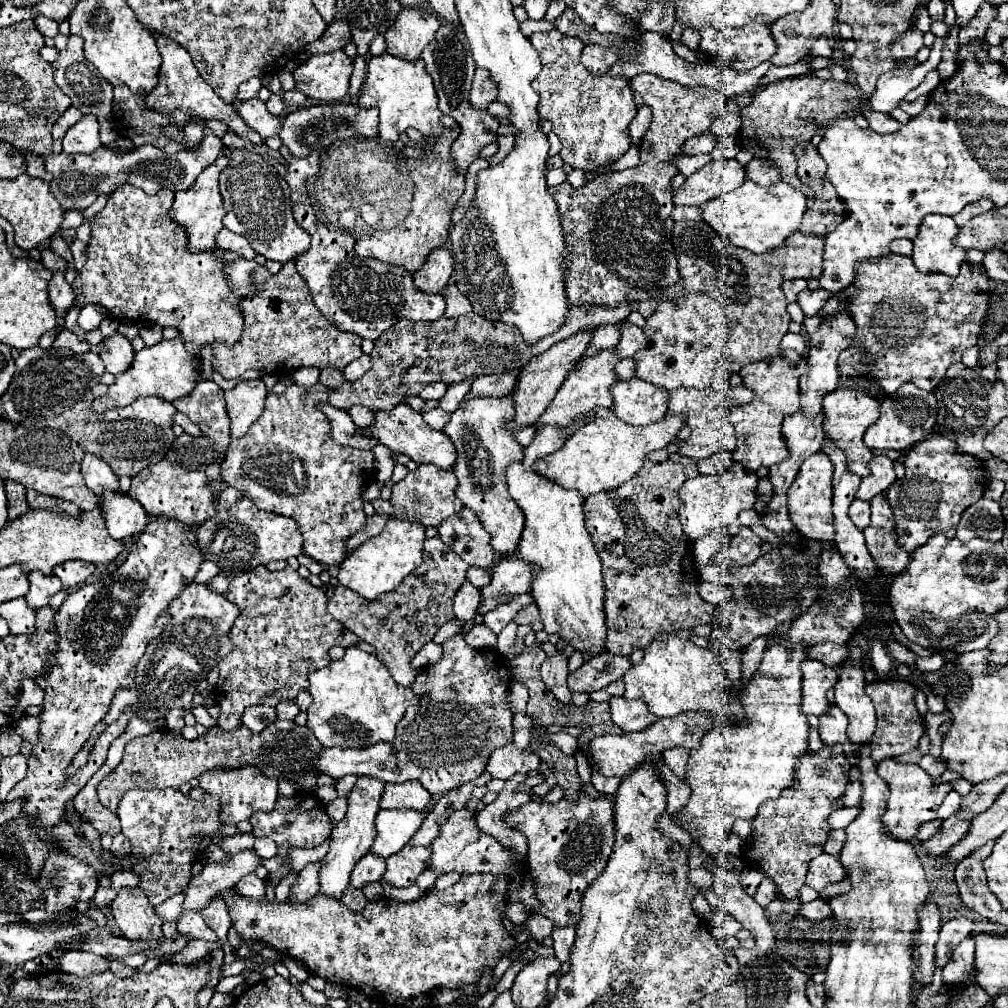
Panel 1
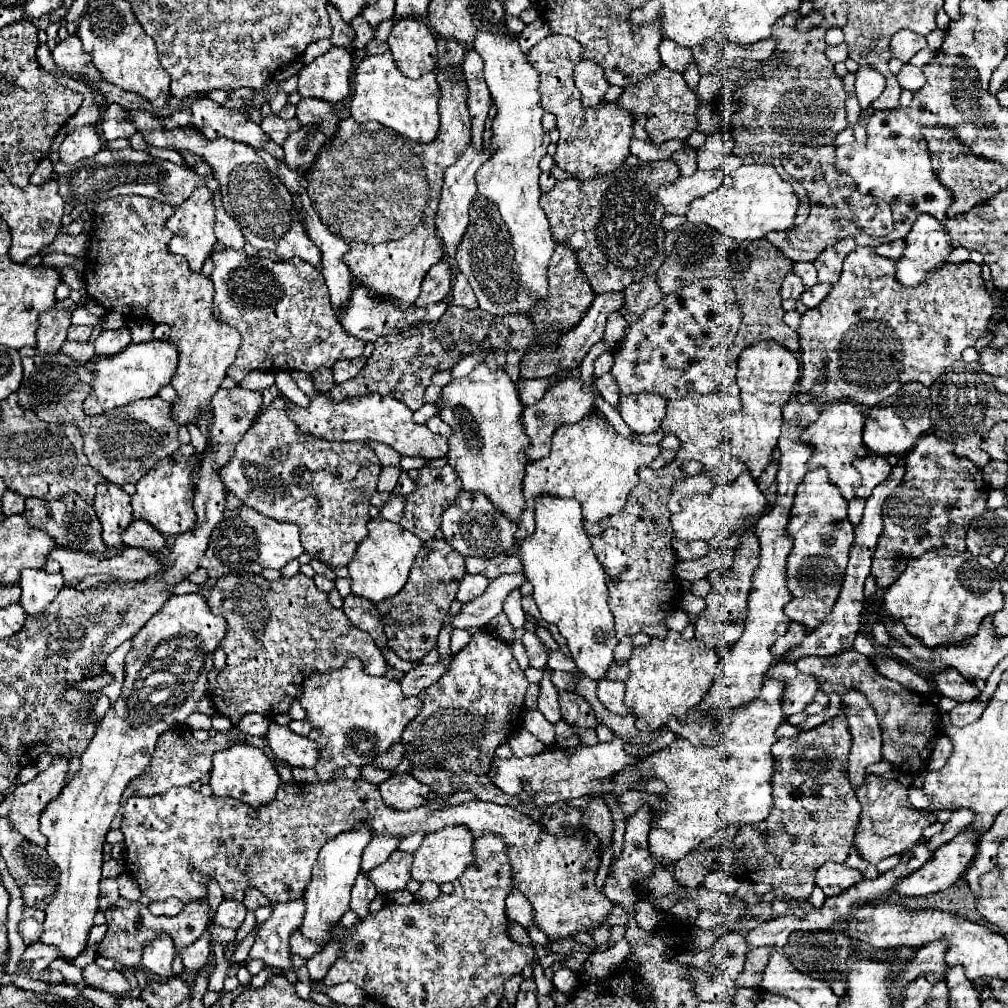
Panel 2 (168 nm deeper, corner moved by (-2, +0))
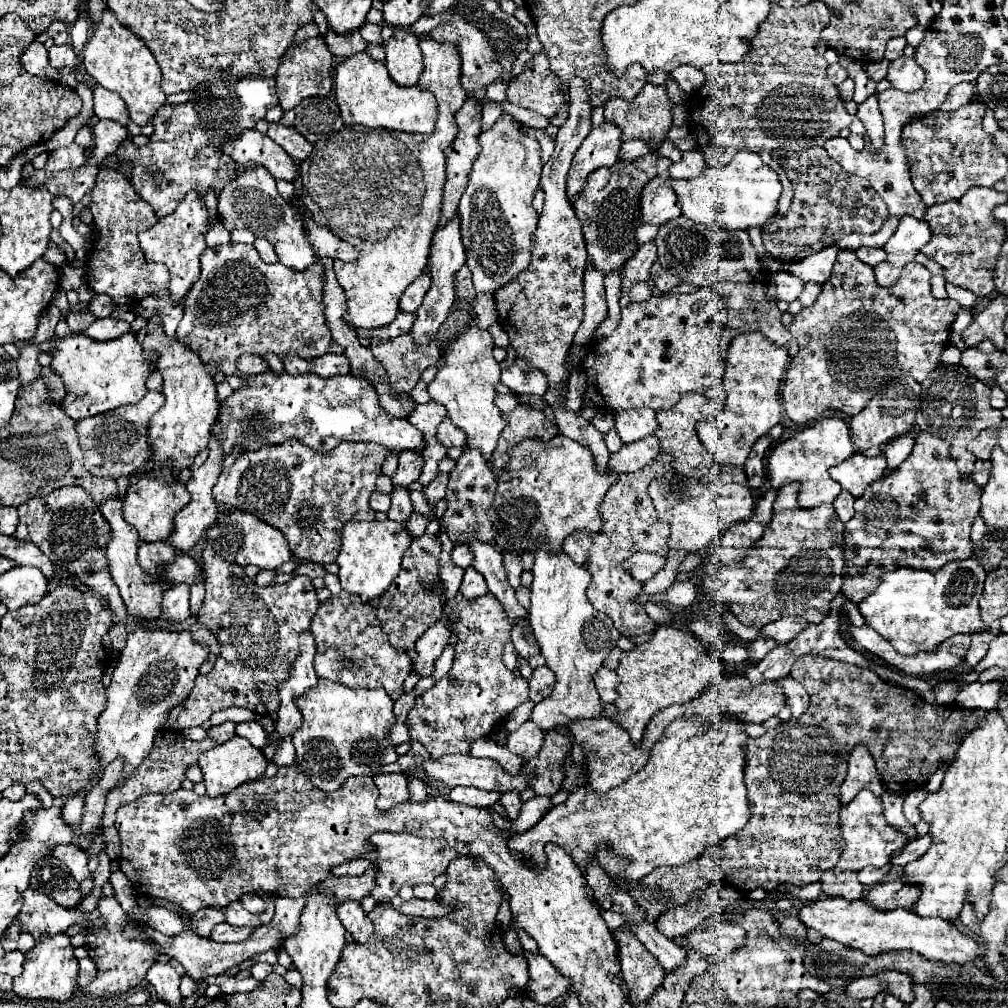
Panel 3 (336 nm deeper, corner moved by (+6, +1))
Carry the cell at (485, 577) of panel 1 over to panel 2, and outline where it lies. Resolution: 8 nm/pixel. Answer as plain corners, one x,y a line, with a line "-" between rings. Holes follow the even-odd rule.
500,555
492,559
480,559
480,557
466,557
466,573
472,575
484,575
488,579
496,579
502,573
522,573
520,557
518,555

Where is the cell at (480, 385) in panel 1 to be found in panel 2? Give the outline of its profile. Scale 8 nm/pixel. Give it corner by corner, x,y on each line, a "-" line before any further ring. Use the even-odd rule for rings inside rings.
624,291
620,293
600,293
596,295
592,307
588,309
588,313
584,315
584,319
568,333
562,335
560,343
554,347
554,349
546,349
546,351
540,351
540,353
526,353
524,361
522,361
522,367
520,367
520,377
522,379
538,379
538,377
552,377
560,371
570,371
570,369
576,369
580,367
582,359
588,355
588,351
592,349
592,345
596,345
602,335
604,335
604,325
606,325
606,317
608,313
620,309
620,305
624,305

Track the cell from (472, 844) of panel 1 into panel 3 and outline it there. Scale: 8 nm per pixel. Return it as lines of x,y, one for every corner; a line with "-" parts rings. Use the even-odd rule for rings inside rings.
376,832
372,836
372,844
378,852
378,880
374,890
370,892
372,898
380,902
390,902
402,886
414,886
414,884
432,884
432,880
446,872
448,860
456,854
456,850
442,838
424,838
414,832

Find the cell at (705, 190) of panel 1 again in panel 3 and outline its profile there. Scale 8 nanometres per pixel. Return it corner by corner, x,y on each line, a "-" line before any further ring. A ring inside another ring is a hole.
656,176
652,182
644,186
642,192
642,222
664,224
678,218
680,202
676,202
674,190
668,186
670,178

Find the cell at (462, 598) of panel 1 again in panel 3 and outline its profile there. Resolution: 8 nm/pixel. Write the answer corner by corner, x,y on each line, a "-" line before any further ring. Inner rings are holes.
468,568
464,572
464,578
462,578
462,584
460,584
460,594
474,600
474,598
480,598
480,596
486,596
488,594
488,588
486,588
486,580
474,570
474,568

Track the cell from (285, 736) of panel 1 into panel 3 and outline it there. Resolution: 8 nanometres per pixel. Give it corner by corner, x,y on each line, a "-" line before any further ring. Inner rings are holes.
162,728
160,732
156,732
156,740
154,740
152,752
148,754
148,760
144,760
144,764
140,764
140,768
136,770
136,776
132,776
132,780
128,780
128,784
124,784
124,786
114,788
114,790
108,792
102,824
104,824
104,826
112,826
112,824
114,824
112,818
114,818
114,814
116,814
116,810
118,810
120,806
128,804
128,802
138,800
138,798
144,796
144,794
152,794
152,792
170,794
170,792
176,792
178,788
182,788
182,780
186,778
188,766
198,764
200,752
210,750
210,748
214,748
214,746
218,746
218,742
212,740
212,738
206,738
206,740
202,740
202,742
194,742
194,740
184,738
178,730

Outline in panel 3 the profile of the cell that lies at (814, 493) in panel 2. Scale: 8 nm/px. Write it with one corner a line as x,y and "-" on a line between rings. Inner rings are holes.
798,482
778,490
774,516
764,536
748,550
748,558
740,566
726,568
716,554
708,554
704,566
694,576
704,598
728,604
746,626
762,628
772,620
780,620
786,610
808,622
820,622
822,616
828,614
828,604
842,588
842,570
846,564
842,546
844,524
832,504
798,508
798,490

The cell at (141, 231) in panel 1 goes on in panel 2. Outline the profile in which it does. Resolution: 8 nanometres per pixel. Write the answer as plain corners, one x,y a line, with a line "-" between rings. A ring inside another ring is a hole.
124,195
100,201
94,209
90,251
86,251
86,293
106,311
118,311
126,319
150,319
156,325
170,325
170,341
178,345
178,369
172,387
178,399
172,405
174,421
180,427
198,425
198,415
210,413
212,395
220,389
228,367
236,359
240,333
212,317
212,281
194,273
188,261
168,253
172,231
166,229
174,207
150,197

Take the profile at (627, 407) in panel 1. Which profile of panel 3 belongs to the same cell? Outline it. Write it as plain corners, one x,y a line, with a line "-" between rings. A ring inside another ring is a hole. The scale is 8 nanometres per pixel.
632,408
632,410
616,412
616,430
624,444
654,434
656,428
658,428
656,412
650,408

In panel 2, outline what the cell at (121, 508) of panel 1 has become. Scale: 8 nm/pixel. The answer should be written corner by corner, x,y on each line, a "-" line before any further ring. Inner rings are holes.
136,519
126,529
126,533
122,535
122,541
126,547
138,547
146,551
160,551
168,545
162,533
156,533
152,525
146,525
146,521
140,521
140,519

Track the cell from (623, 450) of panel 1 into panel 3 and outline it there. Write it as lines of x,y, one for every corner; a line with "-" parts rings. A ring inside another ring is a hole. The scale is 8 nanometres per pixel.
562,434
554,436
548,442
544,442
540,438
530,438
530,440
524,440
522,444
518,444
516,448
510,450
508,470
512,472
512,480
498,484
494,504
488,510
488,518
498,528
496,548
500,548
502,552
516,552
516,554
534,550
538,536
546,536
550,550
560,552
564,538
572,530
598,530
600,520
602,520
600,504
602,504
608,488
612,484
616,484
616,480
618,480
618,474
614,474
612,470
608,470
604,474
598,472
592,452
586,446
578,444
576,440
566,438

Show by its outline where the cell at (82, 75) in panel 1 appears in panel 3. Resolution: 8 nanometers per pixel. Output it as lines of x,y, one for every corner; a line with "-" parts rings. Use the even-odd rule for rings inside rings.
62,44
62,46
52,46
48,50
48,58
50,58
50,64
54,68
76,68
78,66
78,56
72,48
72,44

